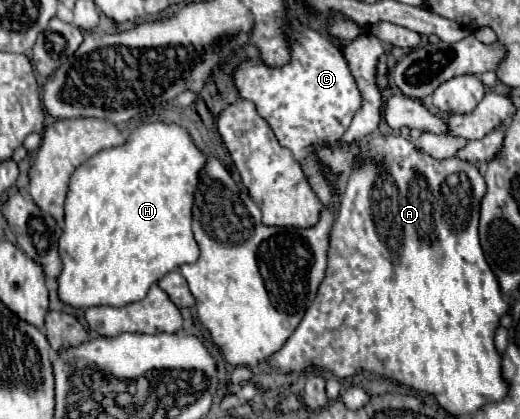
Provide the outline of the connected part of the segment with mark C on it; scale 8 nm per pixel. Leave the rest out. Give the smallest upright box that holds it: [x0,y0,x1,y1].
[234,24,362,206]

